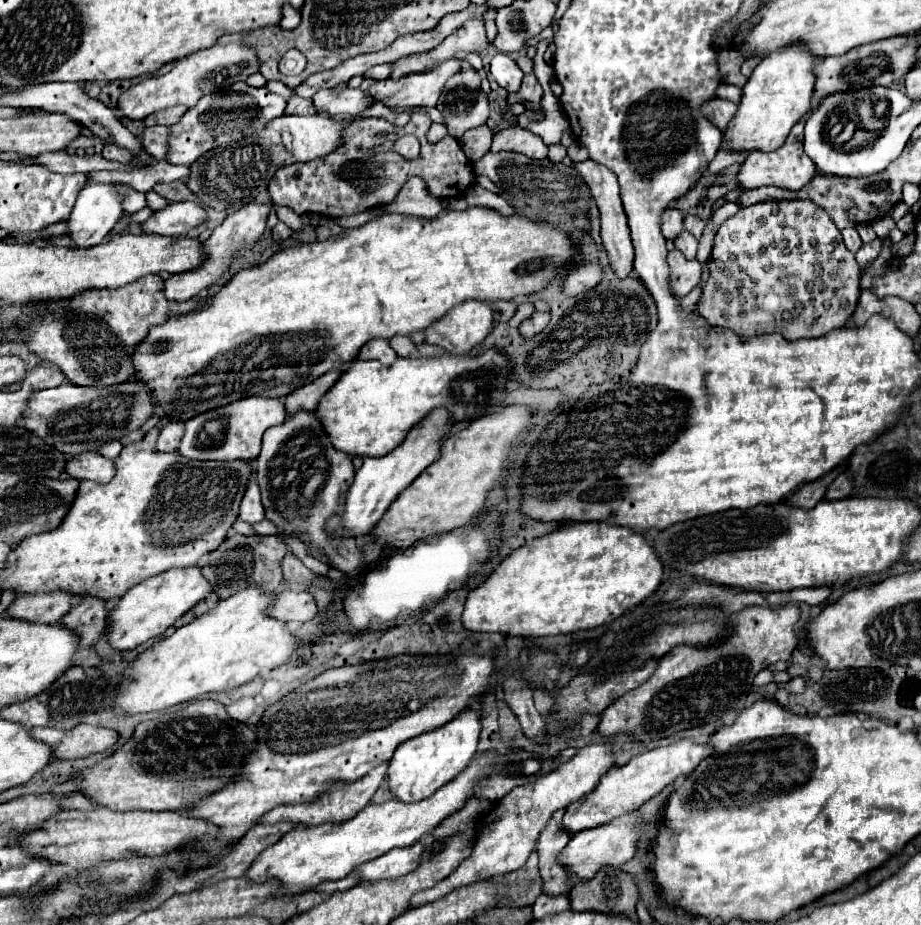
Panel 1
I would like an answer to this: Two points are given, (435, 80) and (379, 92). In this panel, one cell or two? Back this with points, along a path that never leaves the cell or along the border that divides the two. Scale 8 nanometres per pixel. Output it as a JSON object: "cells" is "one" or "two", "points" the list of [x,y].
{"cells":"one","points":[[407,82]]}

